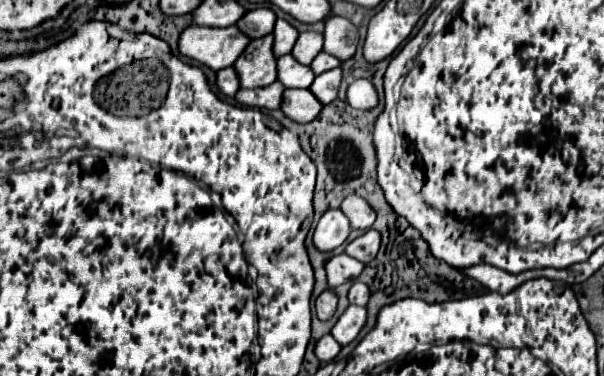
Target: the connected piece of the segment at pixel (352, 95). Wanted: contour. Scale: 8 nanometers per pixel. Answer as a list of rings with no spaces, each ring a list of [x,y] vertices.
[[[357,78],[347,88],[347,102],[353,108],[367,110],[367,108],[373,108],[377,104],[377,92],[375,92],[373,84],[367,78]]]

